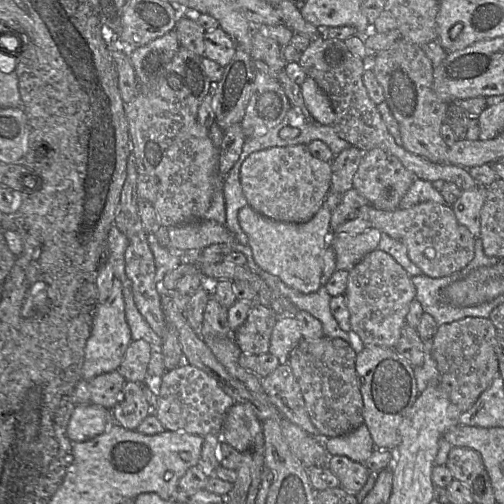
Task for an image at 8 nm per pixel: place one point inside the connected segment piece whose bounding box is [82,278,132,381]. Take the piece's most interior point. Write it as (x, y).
(110, 336)

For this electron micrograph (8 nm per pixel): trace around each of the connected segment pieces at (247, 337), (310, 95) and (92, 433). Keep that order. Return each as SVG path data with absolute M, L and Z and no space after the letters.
M255 303L245 322L233 330L232 338L244 353L269 352L270 338L279 313L272 307Z
M310 77L300 84L305 106L312 118L323 125L332 125L335 121L335 111L324 90Z
M77 404L71 414L67 435L73 442L92 439L108 429L112 419L110 410L93 404Z

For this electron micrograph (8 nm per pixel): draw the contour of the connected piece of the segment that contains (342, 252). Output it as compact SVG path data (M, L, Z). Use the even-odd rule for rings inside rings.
M371 228L356 235L332 235L330 245L335 251L338 270L349 271L373 250L378 249L382 232Z

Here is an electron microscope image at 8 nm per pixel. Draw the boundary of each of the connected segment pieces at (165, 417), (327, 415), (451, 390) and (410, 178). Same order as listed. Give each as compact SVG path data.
M189 363L166 370L158 380L147 380L147 384L156 395L152 414L166 430L200 436L219 434L228 410L234 405L217 378Z
M341 338L302 339L290 352L288 365L300 386L306 410L314 426L323 437L345 435L364 424L363 398L360 391L360 378L356 372L357 352Z
M466 317L438 325L432 338L431 354L437 364L440 384L461 412L471 409L494 379L500 377L496 355L497 332L489 318Z
M375 148L363 153L353 186L374 208L393 211L416 179L399 159Z

